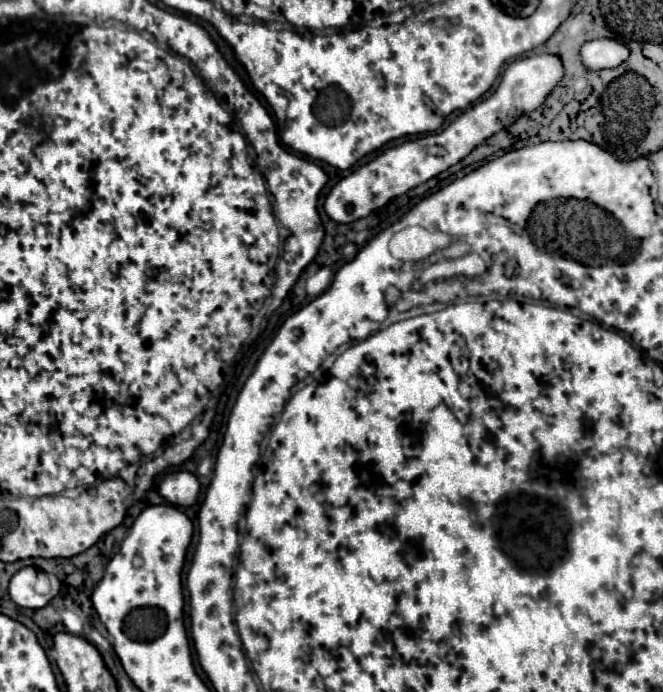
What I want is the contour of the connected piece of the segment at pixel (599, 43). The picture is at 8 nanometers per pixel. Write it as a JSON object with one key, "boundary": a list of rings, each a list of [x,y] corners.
{"boundary":[[[611,38],[593,40],[581,46],[581,62],[589,72],[597,72],[603,68],[615,68],[629,56],[629,50],[621,46],[621,42],[613,42]]]}

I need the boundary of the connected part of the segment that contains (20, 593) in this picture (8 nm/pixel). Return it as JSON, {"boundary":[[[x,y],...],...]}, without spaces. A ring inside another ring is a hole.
{"boundary":[[[27,566],[21,568],[9,582],[9,596],[11,600],[21,606],[21,608],[43,608],[51,602],[51,598],[55,598],[59,594],[59,580],[57,576],[49,576],[51,580],[51,592],[49,594],[39,594],[35,590],[35,582],[37,582],[37,568]]]}

